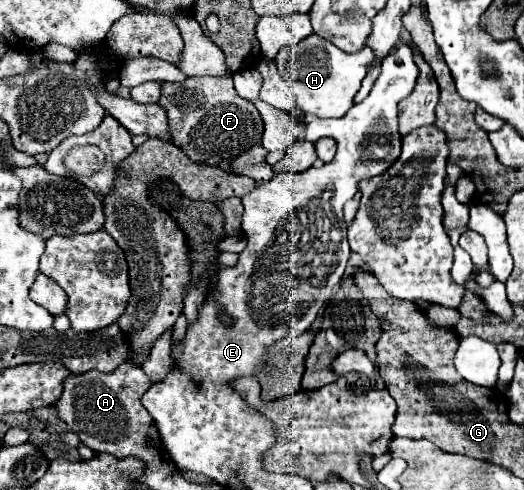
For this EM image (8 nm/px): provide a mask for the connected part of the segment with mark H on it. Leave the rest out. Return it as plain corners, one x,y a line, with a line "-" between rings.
310,34
300,44
280,50
280,54
274,58
280,76
284,82
288,82
288,88
296,96
298,108
318,118
338,118
348,112
372,60
374,54
368,48
362,48
356,54
348,54
318,34

